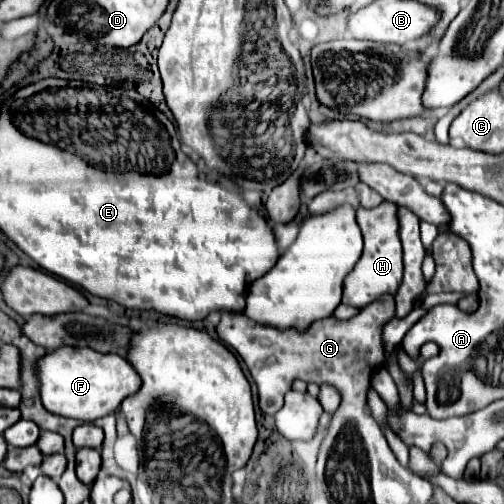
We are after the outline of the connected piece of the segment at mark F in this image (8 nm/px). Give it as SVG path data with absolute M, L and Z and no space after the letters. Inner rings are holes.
M59 347L49 351L37 365L41 379L41 399L47 411L93 423L105 415L113 415L121 401L141 387L141 377L133 365L115 353L97 353L89 347Z

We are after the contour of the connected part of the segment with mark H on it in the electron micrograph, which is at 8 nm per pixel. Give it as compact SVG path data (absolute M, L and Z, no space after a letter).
M383 201L373 209L359 207L357 209L357 225L361 227L365 247L363 255L353 267L353 271L343 281L343 303L363 307L373 303L383 295L395 295L401 279L403 279L403 249L399 241L399 219L397 219L397 205Z

